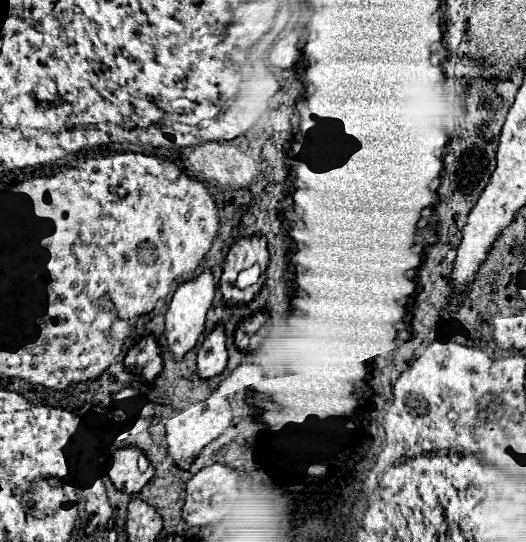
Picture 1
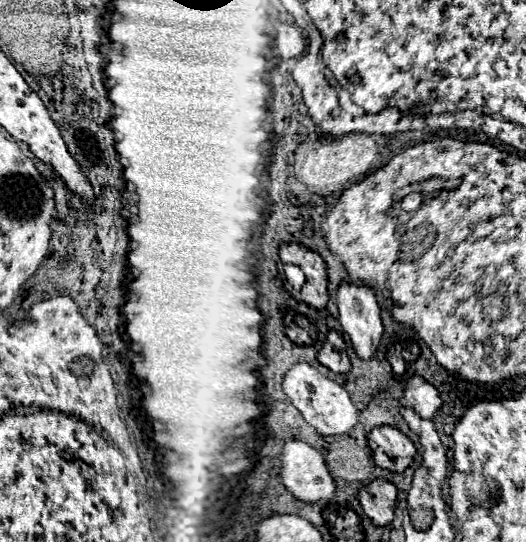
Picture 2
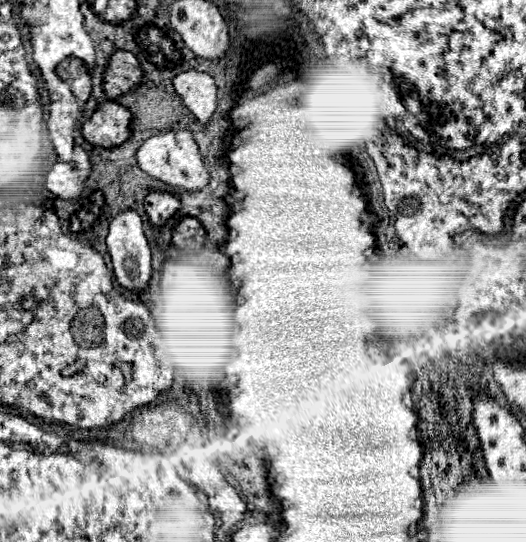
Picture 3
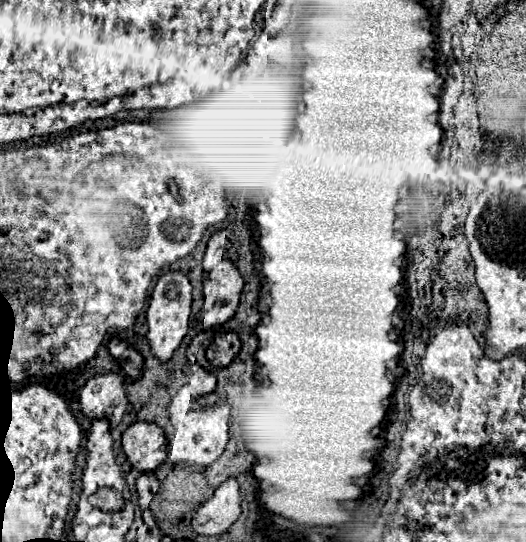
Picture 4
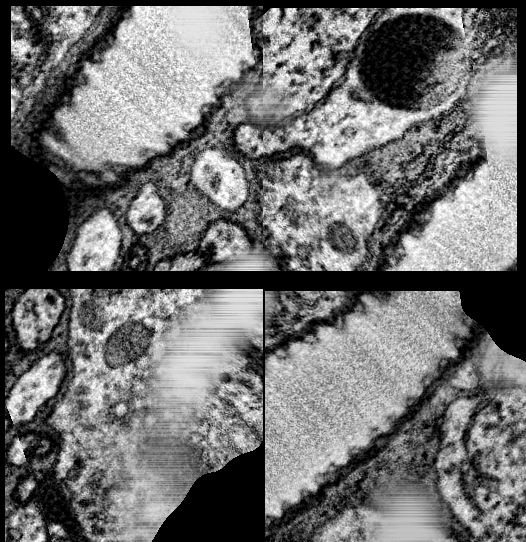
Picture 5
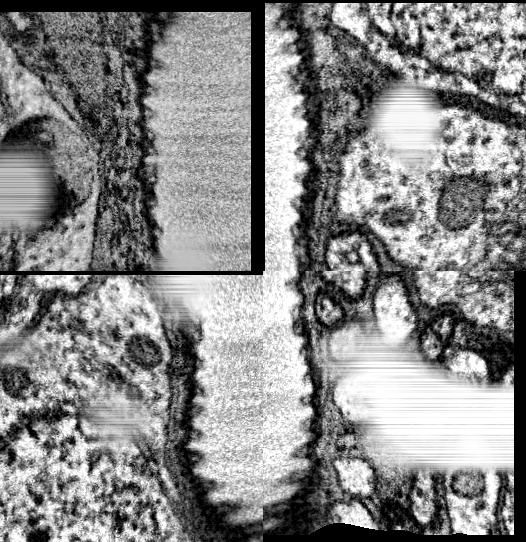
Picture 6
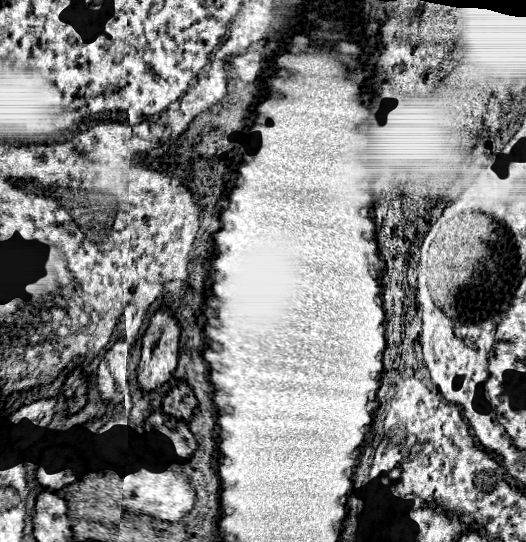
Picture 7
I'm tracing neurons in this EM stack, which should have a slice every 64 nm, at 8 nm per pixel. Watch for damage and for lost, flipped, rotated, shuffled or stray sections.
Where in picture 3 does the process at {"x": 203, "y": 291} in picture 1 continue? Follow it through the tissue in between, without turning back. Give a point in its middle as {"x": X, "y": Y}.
{"x": 131, "y": 261}

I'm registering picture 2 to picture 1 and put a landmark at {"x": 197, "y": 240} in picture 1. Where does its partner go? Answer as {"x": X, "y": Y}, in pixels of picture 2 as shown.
{"x": 356, "y": 244}

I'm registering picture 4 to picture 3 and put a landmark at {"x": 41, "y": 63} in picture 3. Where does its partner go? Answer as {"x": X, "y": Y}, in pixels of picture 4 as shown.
{"x": 86, "y": 506}

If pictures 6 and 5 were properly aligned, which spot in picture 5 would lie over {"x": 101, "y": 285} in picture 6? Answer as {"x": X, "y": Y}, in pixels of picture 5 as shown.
{"x": 346, "y": 179}

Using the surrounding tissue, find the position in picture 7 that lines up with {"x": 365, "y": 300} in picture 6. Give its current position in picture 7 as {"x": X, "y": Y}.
{"x": 140, "y": 380}

